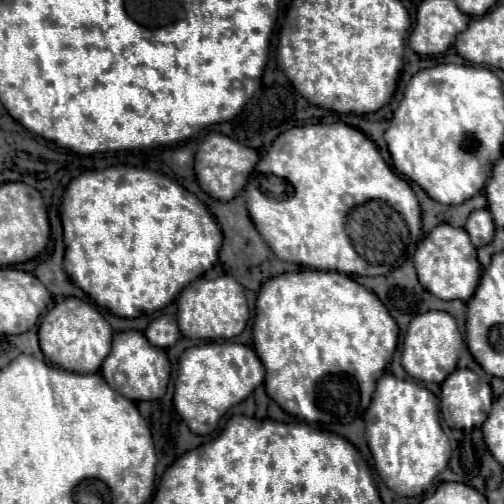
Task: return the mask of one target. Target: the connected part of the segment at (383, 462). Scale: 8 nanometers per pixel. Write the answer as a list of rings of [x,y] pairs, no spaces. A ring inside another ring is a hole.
[[[385,373],[379,381],[377,381],[377,391],[373,395],[373,401],[367,409],[367,413],[363,414],[366,425],[366,439],[369,443],[369,451],[375,459],[375,469],[379,473],[379,477],[383,479],[383,483],[395,491],[397,495],[403,497],[419,497],[425,491],[429,491],[433,479],[447,467],[449,457],[451,457],[451,447],[449,440],[445,437],[441,423],[439,423],[439,403],[437,397],[427,391],[425,387],[417,385],[415,381],[403,381],[397,379],[391,373]]]

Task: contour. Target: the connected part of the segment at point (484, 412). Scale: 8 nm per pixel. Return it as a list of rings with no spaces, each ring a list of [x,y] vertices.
[[[455,369],[441,385],[441,403],[459,431],[481,427],[492,408],[491,387],[489,383],[488,387],[479,387],[479,382],[471,369]]]

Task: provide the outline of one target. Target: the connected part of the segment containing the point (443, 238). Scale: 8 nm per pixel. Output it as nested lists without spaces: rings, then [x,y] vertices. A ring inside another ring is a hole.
[[[447,223],[437,225],[417,247],[415,253],[415,269],[419,283],[443,301],[469,301],[473,289],[477,289],[481,279],[481,263],[477,261],[477,251],[469,241],[465,229],[455,229]]]

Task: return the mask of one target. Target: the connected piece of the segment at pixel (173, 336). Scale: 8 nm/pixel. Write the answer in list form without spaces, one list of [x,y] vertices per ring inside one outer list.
[[[159,315],[145,329],[145,337],[149,337],[151,345],[157,345],[159,349],[167,349],[177,343],[181,333],[173,315]]]

